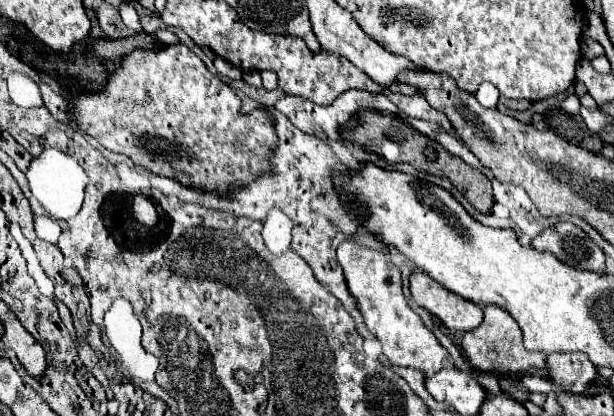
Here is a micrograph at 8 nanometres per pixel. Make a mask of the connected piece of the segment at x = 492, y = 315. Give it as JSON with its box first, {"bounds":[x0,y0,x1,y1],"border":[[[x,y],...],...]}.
{"bounds":[463,306,545,374],"border":[[[495,306],[485,308],[485,320],[483,326],[479,326],[473,332],[463,334],[463,352],[467,354],[469,362],[473,368],[481,372],[503,372],[503,374],[515,374],[515,372],[525,372],[527,368],[545,368],[545,354],[543,352],[529,352],[525,350],[521,342],[521,330],[519,324],[505,312]]]}

